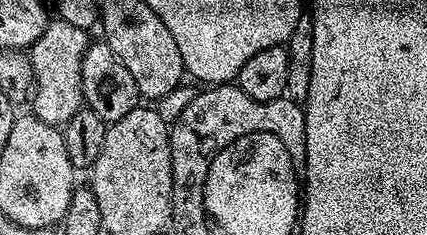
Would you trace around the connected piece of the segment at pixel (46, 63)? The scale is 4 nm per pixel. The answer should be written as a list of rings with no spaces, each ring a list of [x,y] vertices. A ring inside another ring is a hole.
[[[56,17],[48,21],[45,32],[41,32],[41,36],[30,46],[35,89],[29,106],[32,106],[30,109],[33,114],[45,124],[62,128],[76,112],[84,109],[82,58],[88,45],[88,31],[76,28],[74,24],[65,24],[65,20]]]

